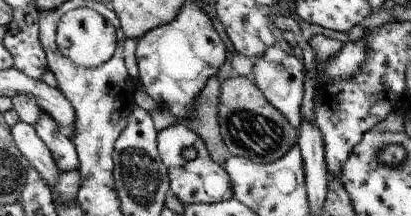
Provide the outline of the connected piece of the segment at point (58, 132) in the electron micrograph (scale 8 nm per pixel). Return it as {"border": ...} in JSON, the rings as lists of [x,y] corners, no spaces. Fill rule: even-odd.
{"border":[[[44,112],[34,127],[43,144],[47,144],[60,173],[73,172],[80,167],[75,144],[66,131],[57,128],[52,116]]]}

